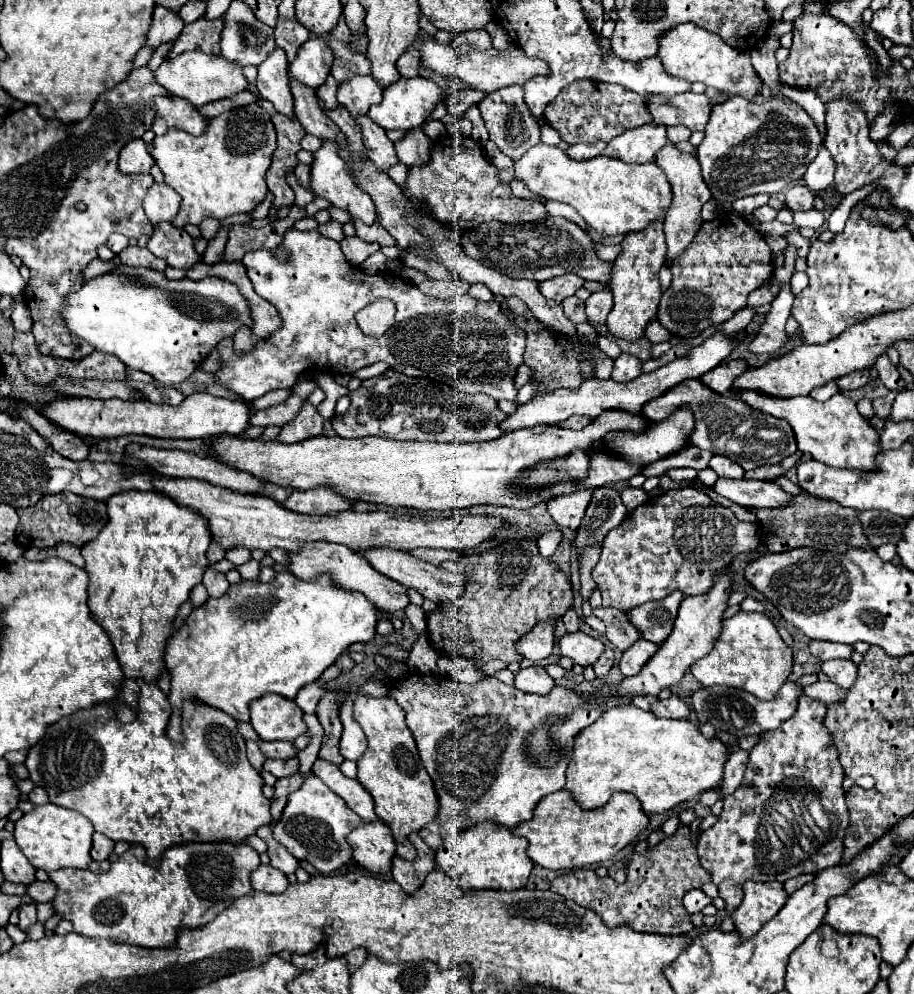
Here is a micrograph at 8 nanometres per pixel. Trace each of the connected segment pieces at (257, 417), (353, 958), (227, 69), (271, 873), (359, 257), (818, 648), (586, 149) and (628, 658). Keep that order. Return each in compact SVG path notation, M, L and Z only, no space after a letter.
M295 394L289 396L289 400L285 400L283 404L279 406L273 406L273 408L267 408L267 410L257 410L251 414L249 418L249 424L251 426L283 426L287 424L289 420L293 420L293 416L297 414L297 410L301 408L303 400Z
M355 948L355 950L349 952L345 958L347 958L347 962L349 962L349 972L353 974L357 968L363 966L363 962L365 962L365 958L367 958L367 952L361 950L361 948Z
M183 52L177 58L167 58L157 70L155 78L161 86L169 90L169 94L189 100L193 106L205 106L215 100L223 100L235 96L237 92L249 86L247 78L243 76L243 68L237 62L229 62L221 56L207 56L205 52Z
M259 866L253 874L251 874L251 886L253 890L259 892L269 892L269 894L281 894L285 892L285 888L289 886L285 874L273 866Z
M352 236L345 237L345 240L341 242L341 250L343 250L349 264L359 266L367 256L371 256L379 248L372 248L372 243L365 242L357 236Z
M811 640L809 642L809 650L815 658L819 658L821 662L825 660L833 660L833 658L843 658L849 660L853 654L851 646L845 644L833 644L833 642L823 642L823 640Z
M593 142L593 144L573 144L569 150L567 150L567 156L571 160L589 160L589 158L595 158L603 152L605 148L605 142Z
M637 640L629 650L623 652L619 668L625 676L635 676L647 664L647 660L657 652L657 644L649 644L647 640Z

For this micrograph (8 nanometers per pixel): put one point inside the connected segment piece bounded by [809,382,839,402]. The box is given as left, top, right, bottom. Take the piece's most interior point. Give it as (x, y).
(825, 392)

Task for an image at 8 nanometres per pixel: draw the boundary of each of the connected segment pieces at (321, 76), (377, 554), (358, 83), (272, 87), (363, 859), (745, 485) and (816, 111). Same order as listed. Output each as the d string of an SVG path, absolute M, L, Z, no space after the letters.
M311 36L297 52L297 58L291 62L291 76L299 82L305 82L311 88L319 88L331 72L335 52L327 44L325 36Z
M373 548L369 552L363 554L369 564L381 572L383 576L407 586L407 588L413 588L417 590L419 594L423 594L427 600L431 600L433 604L443 604L443 602L451 602L451 600L459 600L463 594L465 594L465 576L457 574L457 572L449 572L449 570L443 570L441 566L433 566L433 564L427 564L423 560L417 560L413 558L411 554L407 552L401 552L401 550L391 550L391 548Z
M355 76L353 80L339 86L337 100L353 116L365 116L369 106L381 102L383 88L373 80L373 76Z
M275 48L269 58L259 66L259 76L255 80L257 92L261 98L269 100L275 110L283 116L293 114L293 96L289 92L289 78L287 78L287 56L281 48Z
M369 822L357 826L349 836L347 836L351 848L353 848L353 858L369 872L373 874L387 874L391 870L391 858L395 856L395 840L385 824Z
M719 478L715 492L745 508L783 508L793 500L793 496L787 494L779 484L761 480Z
M779 84L779 88L787 98L797 102L797 106L803 108L811 116L811 120L815 122L821 138L825 138L825 130L827 130L825 128L825 104L821 104L817 100L817 96L813 96L813 92L793 92L793 88L785 88L783 84Z

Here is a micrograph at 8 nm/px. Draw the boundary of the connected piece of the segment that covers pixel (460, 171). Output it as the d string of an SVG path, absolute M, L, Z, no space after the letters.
M451 136L435 142L431 162L423 168L411 168L407 176L407 192L427 204L427 212L455 230L473 230L483 222L535 222L547 216L545 206L537 200L525 200L511 194L511 188L501 182L499 170L485 158L479 142L467 136Z

